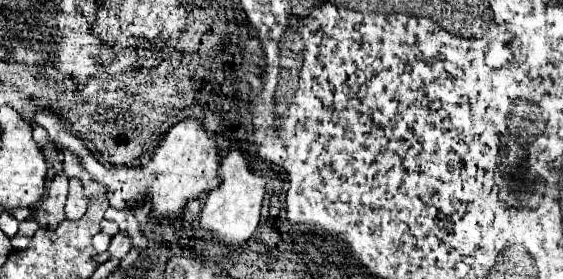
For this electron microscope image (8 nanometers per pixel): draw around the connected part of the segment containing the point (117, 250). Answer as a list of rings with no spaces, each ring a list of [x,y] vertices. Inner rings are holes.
[[[117,234],[117,236],[111,238],[111,244],[109,244],[107,252],[109,252],[111,258],[117,258],[121,262],[129,254],[129,250],[131,250],[131,240],[127,236],[123,236],[123,234]]]

